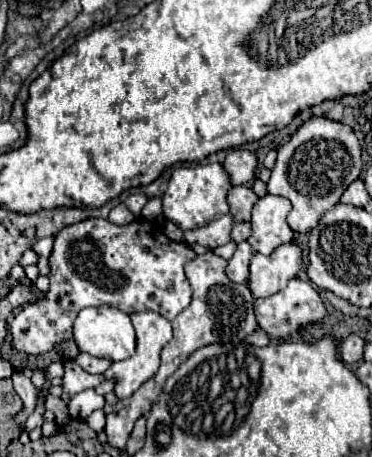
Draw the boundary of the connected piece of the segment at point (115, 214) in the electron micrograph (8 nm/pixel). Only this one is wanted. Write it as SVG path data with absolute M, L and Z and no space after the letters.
M120 203L120 205L116 205L116 207L110 211L110 217L108 217L108 219L110 219L112 223L116 223L116 225L124 225L124 223L128 223L128 221L134 221L136 215L130 213L124 203Z

